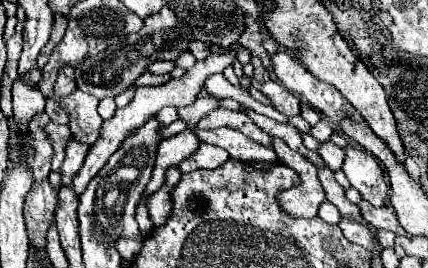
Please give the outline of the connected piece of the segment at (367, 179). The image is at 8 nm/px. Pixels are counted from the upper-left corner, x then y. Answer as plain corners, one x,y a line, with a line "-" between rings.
345,147
343,173
347,175
349,183
361,193
361,197
371,205
381,207
385,203
385,173
373,155
355,147

